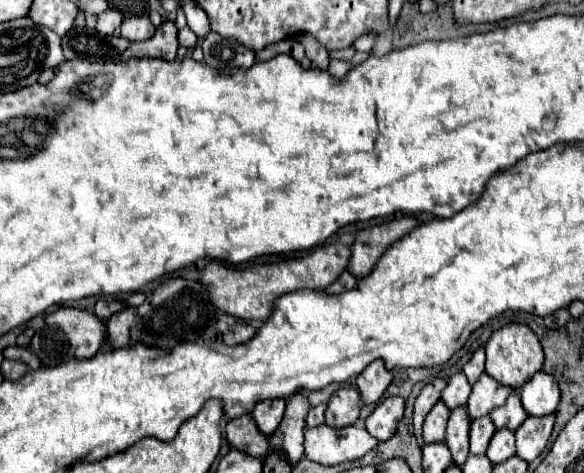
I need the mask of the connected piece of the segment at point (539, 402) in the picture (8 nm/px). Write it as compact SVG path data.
M539 371L521 389L521 403L523 403L525 411L533 417L545 417L545 415L555 413L555 409L559 405L559 397L561 397L561 393L559 393L557 381L545 371Z

